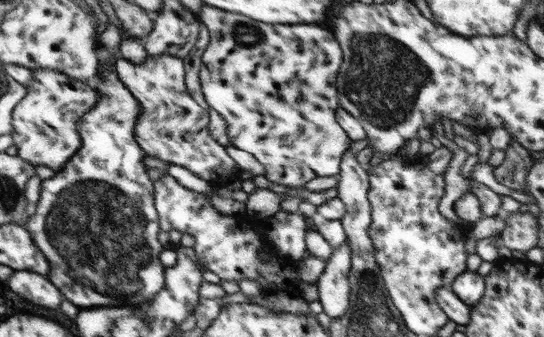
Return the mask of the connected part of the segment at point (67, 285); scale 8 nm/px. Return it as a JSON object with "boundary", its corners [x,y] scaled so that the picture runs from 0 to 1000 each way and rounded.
{"boundary":[[[191,184],[186,190],[186,208],[182,228],[176,234],[175,249],[178,264],[186,273],[184,315],[176,315],[173,326],[167,326],[158,347],[153,350],[151,368],[147,368],[147,395],[154,415],[154,433],[145,445],[136,469],[114,501],[103,510],[103,519],[94,531],[79,537],[79,567],[74,599],[64,617],[64,632],[55,641],[48,671],[57,682],[66,724],[77,736],[85,751],[85,760],[92,766],[96,783],[96,837],[125,878],[129,896],[143,902],[143,908],[154,908],[154,914],[165,917],[165,908],[224,908],[224,905],[256,905],[257,899],[272,899],[283,884],[287,872],[303,843],[301,828],[301,786],[294,780],[290,766],[294,748],[301,742],[298,724],[290,715],[290,688],[294,688],[294,671],[290,671],[290,635],[283,617],[283,555],[279,531],[272,528],[272,510],[268,510],[268,493],[261,487],[267,451],[261,451],[263,439],[257,439],[256,421],[248,412],[248,377],[252,359],[259,344],[259,332],[254,329],[256,297],[235,267],[235,258],[221,237],[221,220],[217,220],[217,202],[213,190],[206,184]]]}

